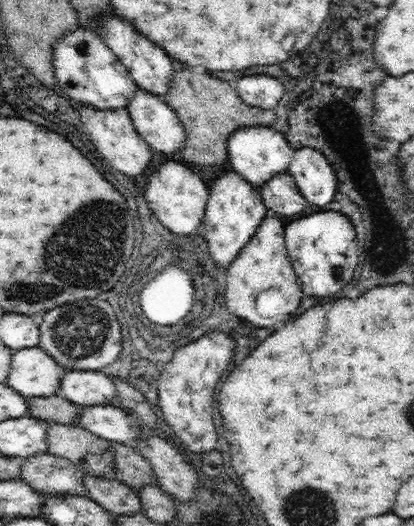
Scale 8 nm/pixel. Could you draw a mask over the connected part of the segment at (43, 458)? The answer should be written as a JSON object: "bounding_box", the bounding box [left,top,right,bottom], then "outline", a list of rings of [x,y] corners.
{"bounding_box":[21,452,84,496],"outline":[[[48,452],[22,460],[21,478],[43,496],[60,491],[79,494],[83,491],[83,476],[84,472],[72,461]]]}

